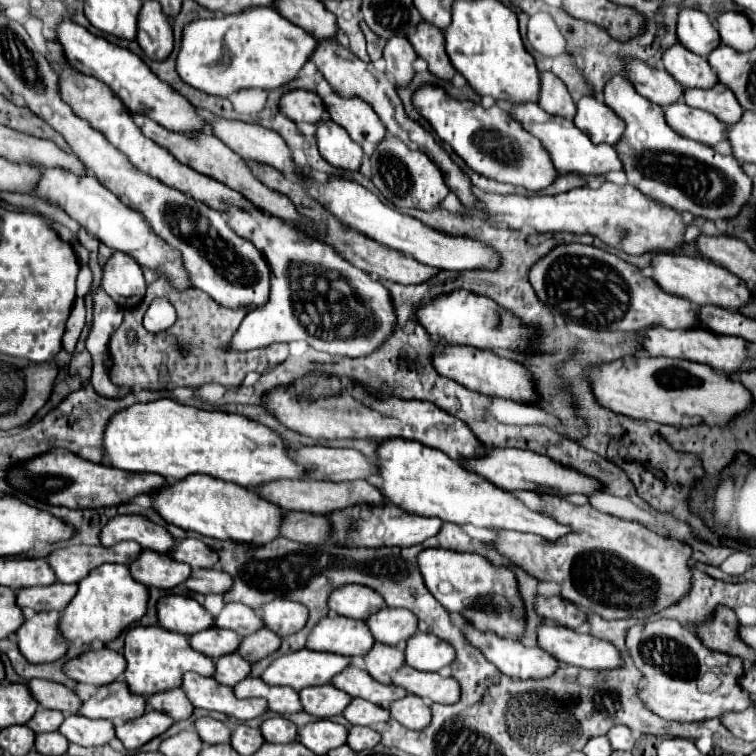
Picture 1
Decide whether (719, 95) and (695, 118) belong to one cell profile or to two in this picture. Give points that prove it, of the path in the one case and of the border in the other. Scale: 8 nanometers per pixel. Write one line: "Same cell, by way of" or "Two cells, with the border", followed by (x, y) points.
Two cells, with the border (682, 100), (691, 107), (708, 111), (728, 126)

